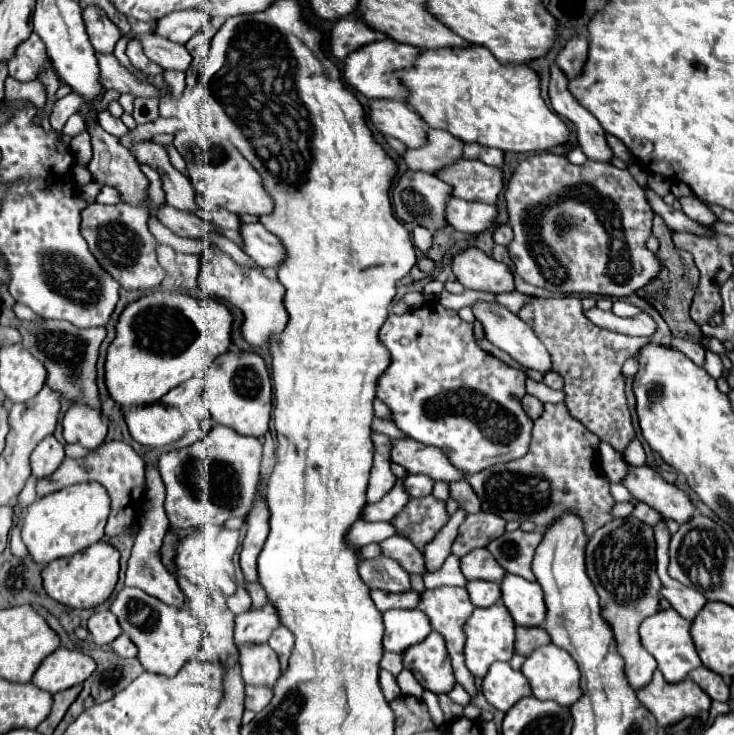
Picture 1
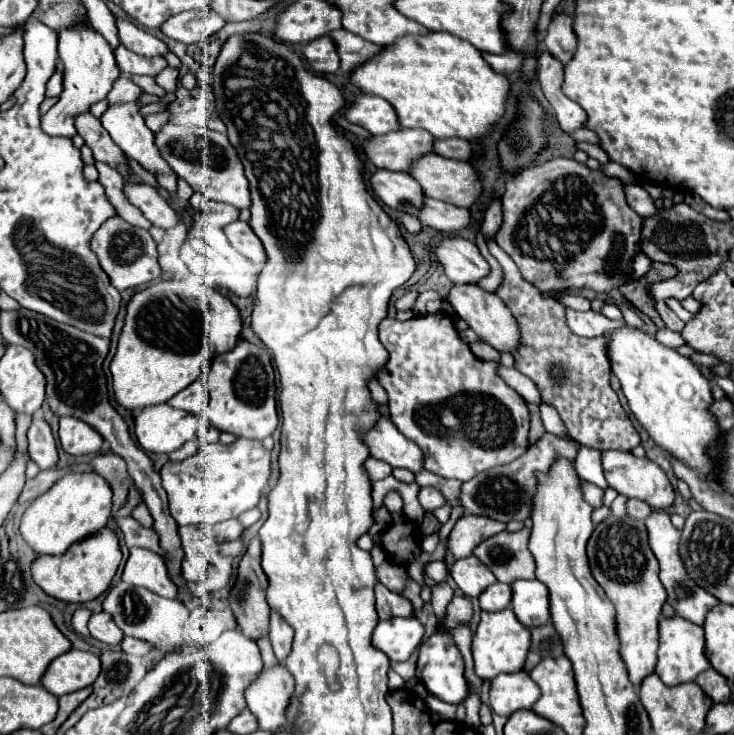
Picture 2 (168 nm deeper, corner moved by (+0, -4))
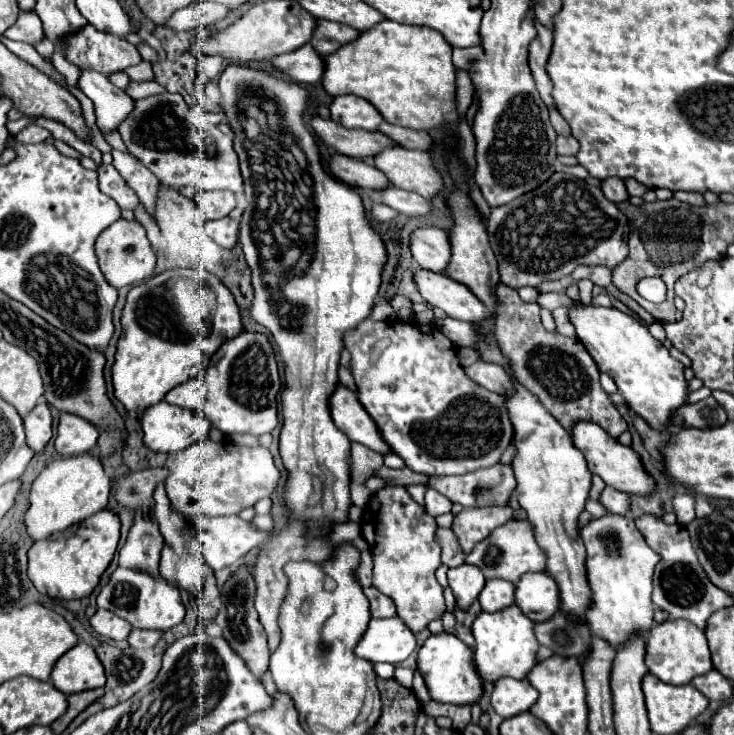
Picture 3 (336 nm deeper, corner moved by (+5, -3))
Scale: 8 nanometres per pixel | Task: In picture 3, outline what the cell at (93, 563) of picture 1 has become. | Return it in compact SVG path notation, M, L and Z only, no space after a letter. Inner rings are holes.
M109 508L89 516L89 520L81 520L63 532L55 532L45 540L37 540L29 550L29 580L35 588L51 598L75 600L89 596L101 580L101 574L107 570L109 562L115 556L119 544L121 520Z

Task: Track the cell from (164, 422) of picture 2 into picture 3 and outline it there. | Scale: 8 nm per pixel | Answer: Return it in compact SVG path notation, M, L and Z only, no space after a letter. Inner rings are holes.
M161 400L159 404L153 404L151 408L145 410L145 414L141 418L141 426L143 426L143 432L145 432L145 436L143 436L145 444L153 452L165 452L165 454L185 450L199 440L207 440L209 438L209 428L211 428L211 424L207 422L205 416L199 416L197 412L187 410L187 408L171 406L165 400Z

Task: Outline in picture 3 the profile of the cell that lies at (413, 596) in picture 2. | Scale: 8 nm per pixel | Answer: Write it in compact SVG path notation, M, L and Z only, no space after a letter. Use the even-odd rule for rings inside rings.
M385 486L379 492L375 492L367 502L367 524L371 526L371 532L361 532L365 542L371 548L373 556L373 588L389 596L397 606L397 616L413 630L413 634L423 632L431 620L439 620L445 612L445 600L443 600L443 588L435 578L435 570L441 566L441 546L435 540L437 522L427 510L417 504L411 494L405 488L399 486Z

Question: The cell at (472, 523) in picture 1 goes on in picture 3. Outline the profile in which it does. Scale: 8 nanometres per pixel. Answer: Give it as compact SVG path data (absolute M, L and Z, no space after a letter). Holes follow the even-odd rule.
M491 506L491 508L463 508L453 522L453 532L459 538L459 544L465 554L473 546L485 540L497 526L513 518L511 506Z

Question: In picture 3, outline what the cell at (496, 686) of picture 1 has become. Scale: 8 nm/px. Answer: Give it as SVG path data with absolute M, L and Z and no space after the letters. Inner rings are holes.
M503 678L495 682L491 704L497 714L501 714L503 718L511 718L527 712L537 702L537 696L537 690L527 680Z

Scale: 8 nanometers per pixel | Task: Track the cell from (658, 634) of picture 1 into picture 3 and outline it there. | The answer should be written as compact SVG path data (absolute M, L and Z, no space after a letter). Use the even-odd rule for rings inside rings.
M665 620L653 626L647 632L645 640L647 640L645 662L649 672L667 684L675 684L675 686L689 684L695 676L701 676L713 670L705 632L695 624L691 624L689 620Z

